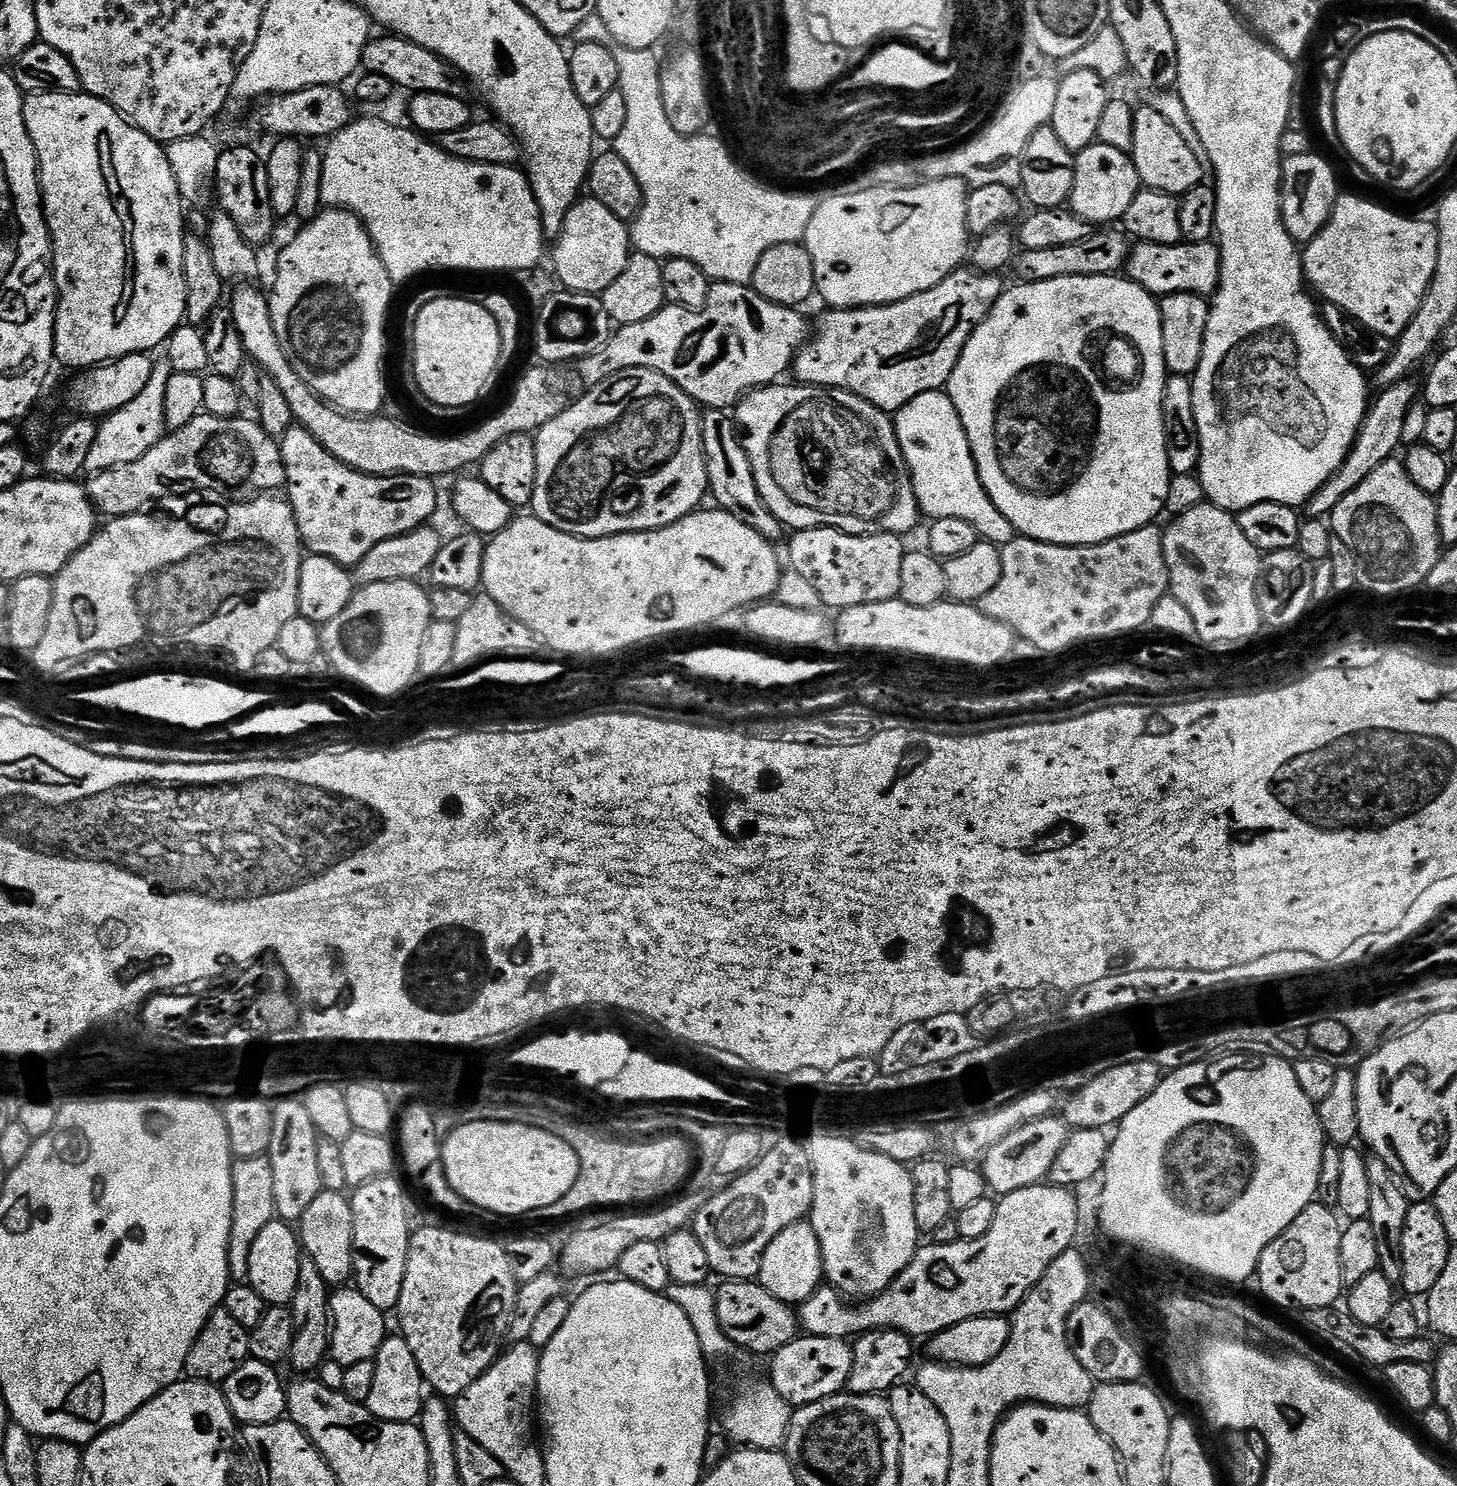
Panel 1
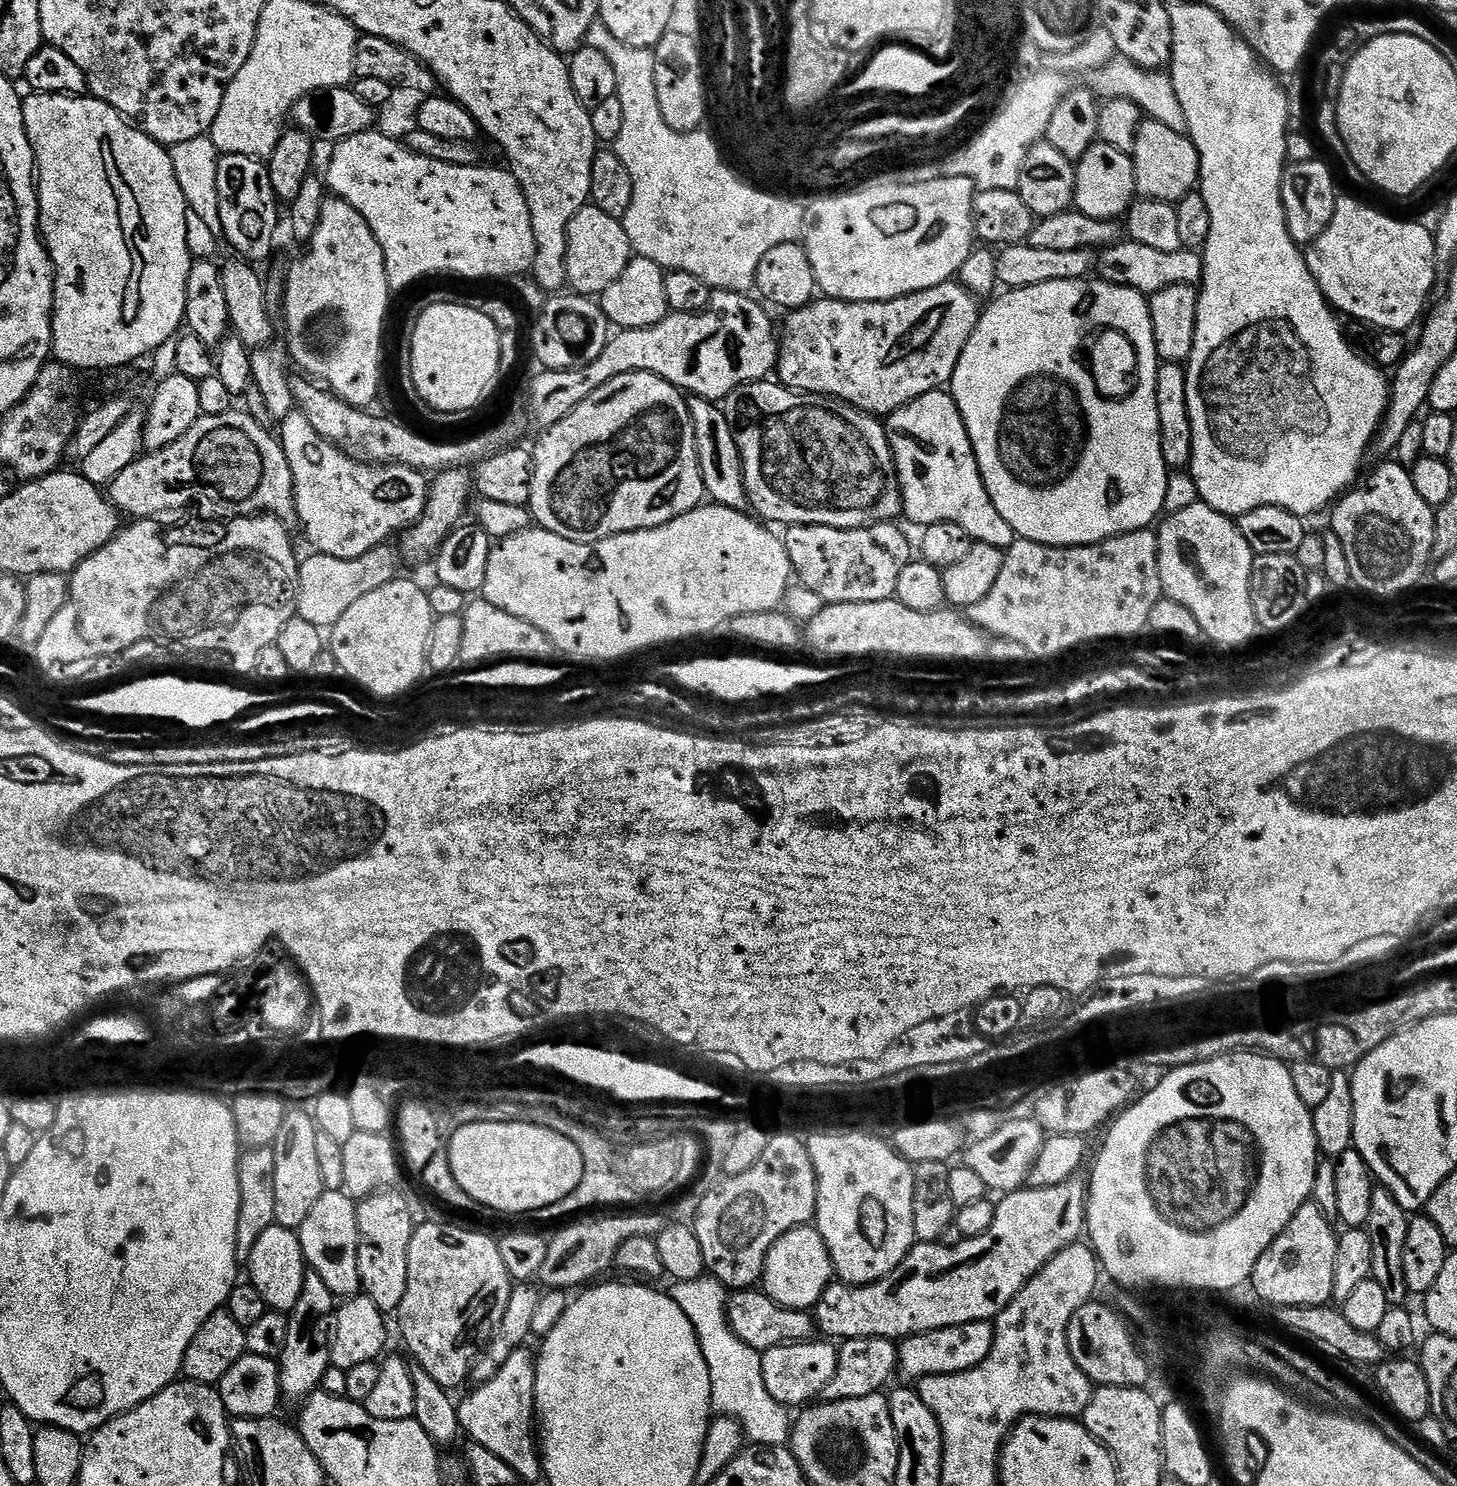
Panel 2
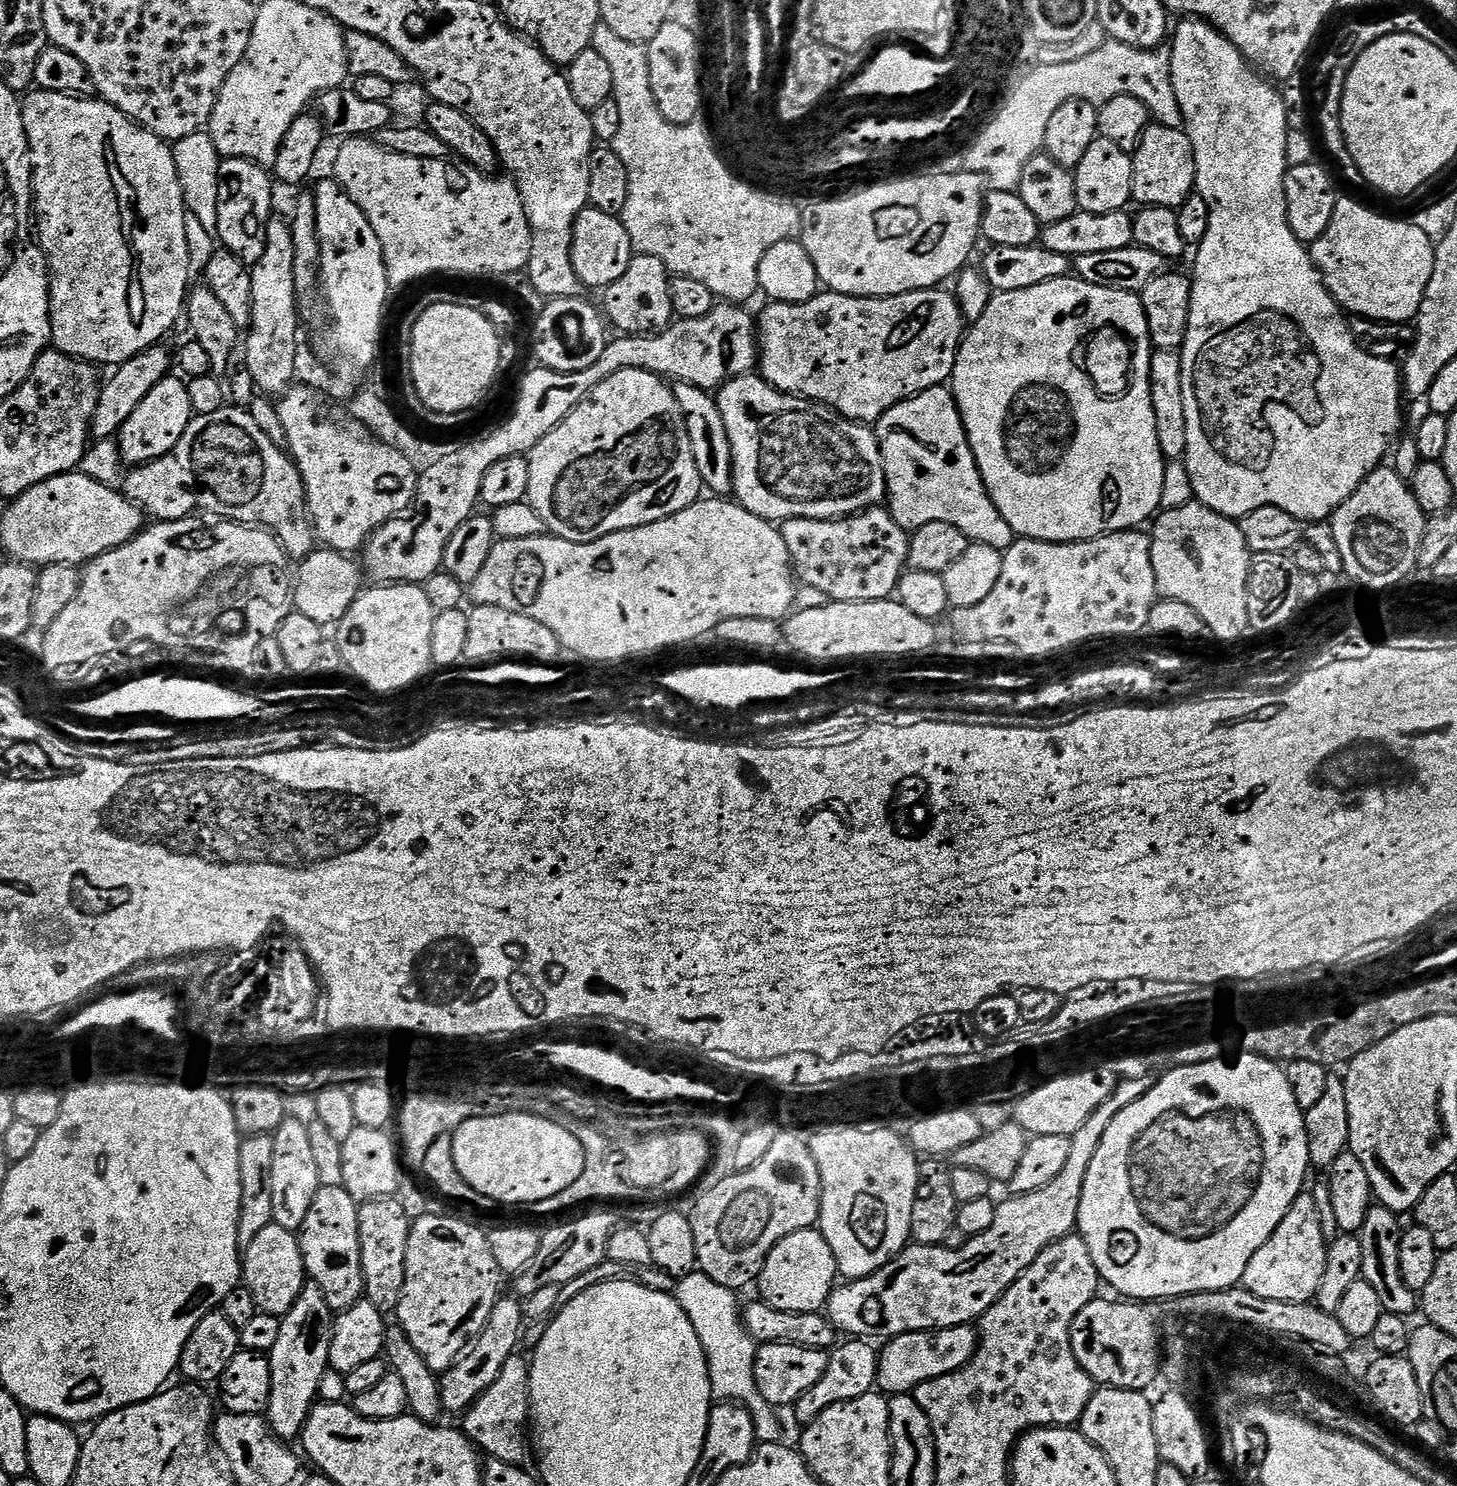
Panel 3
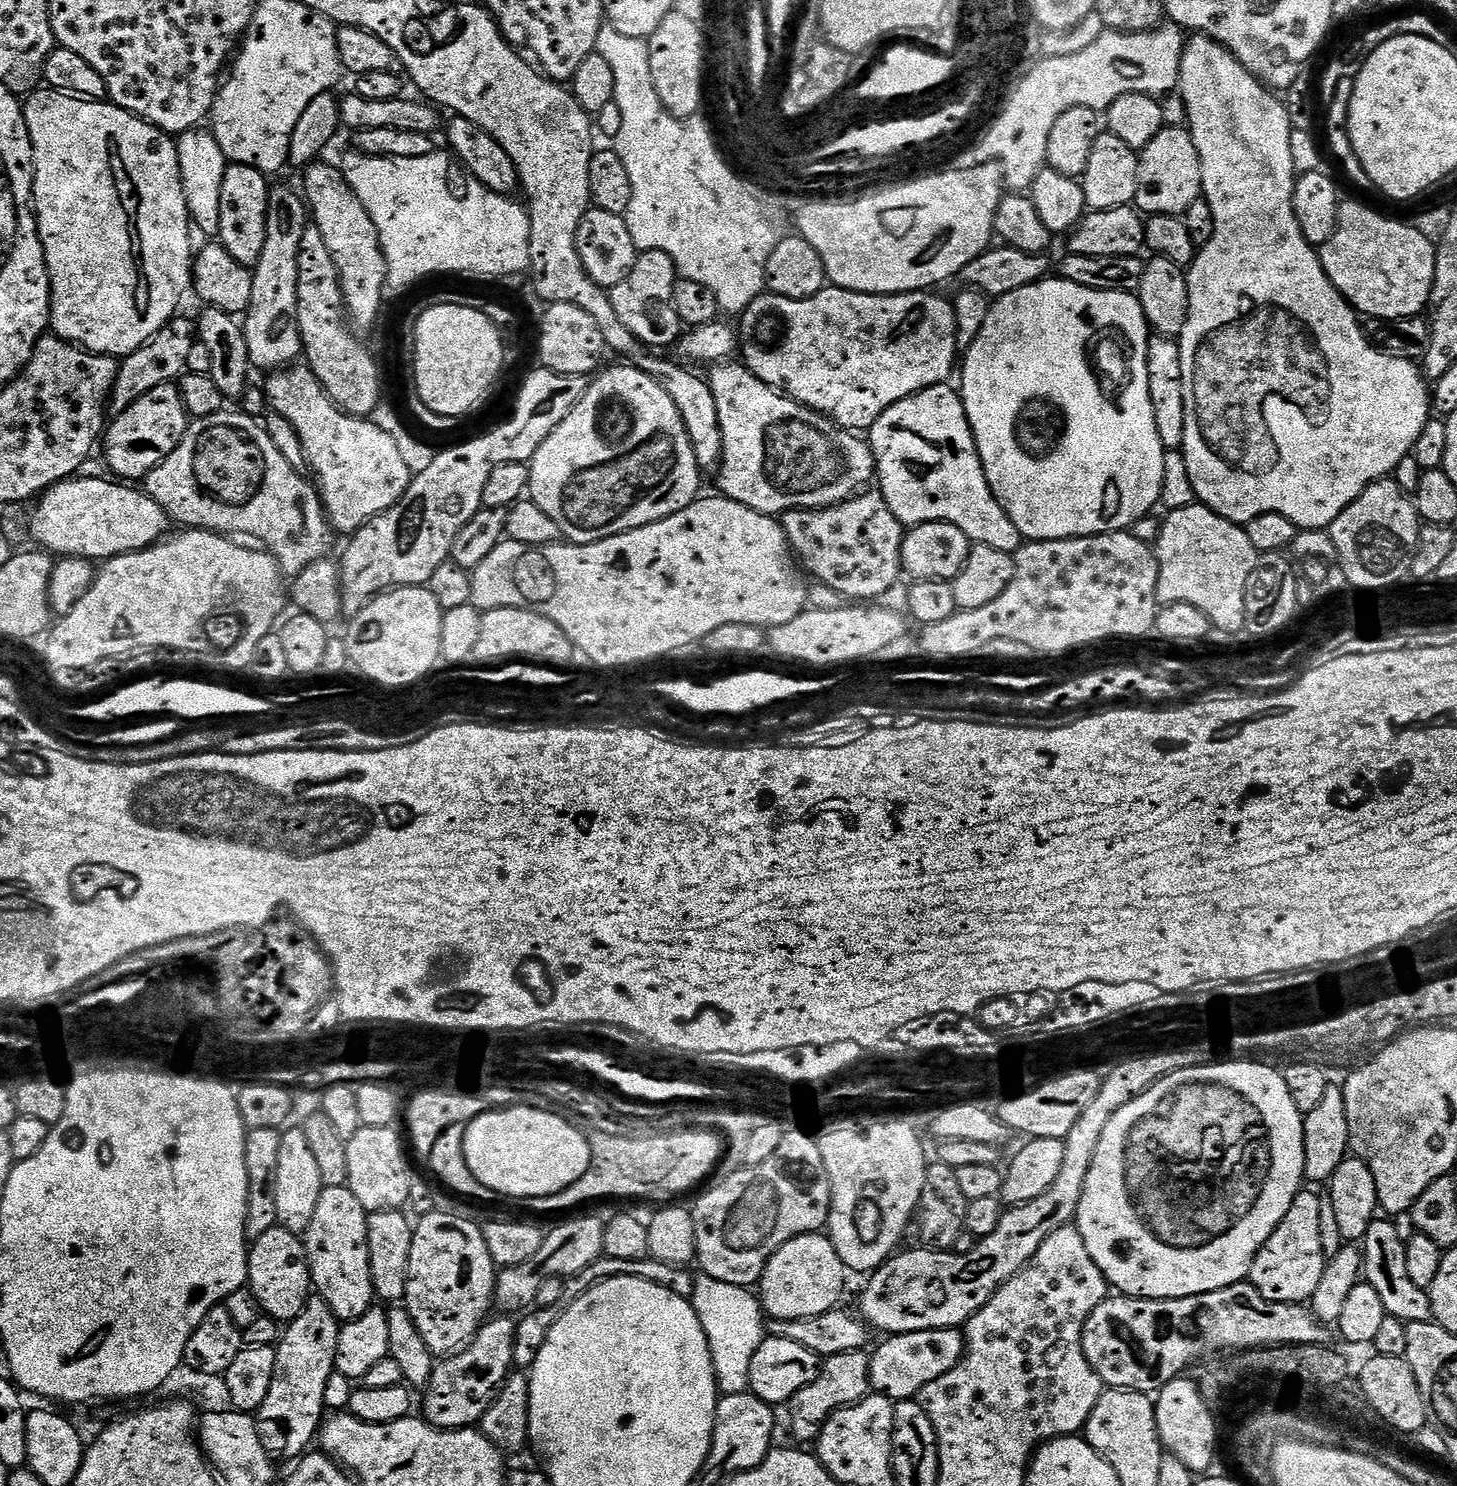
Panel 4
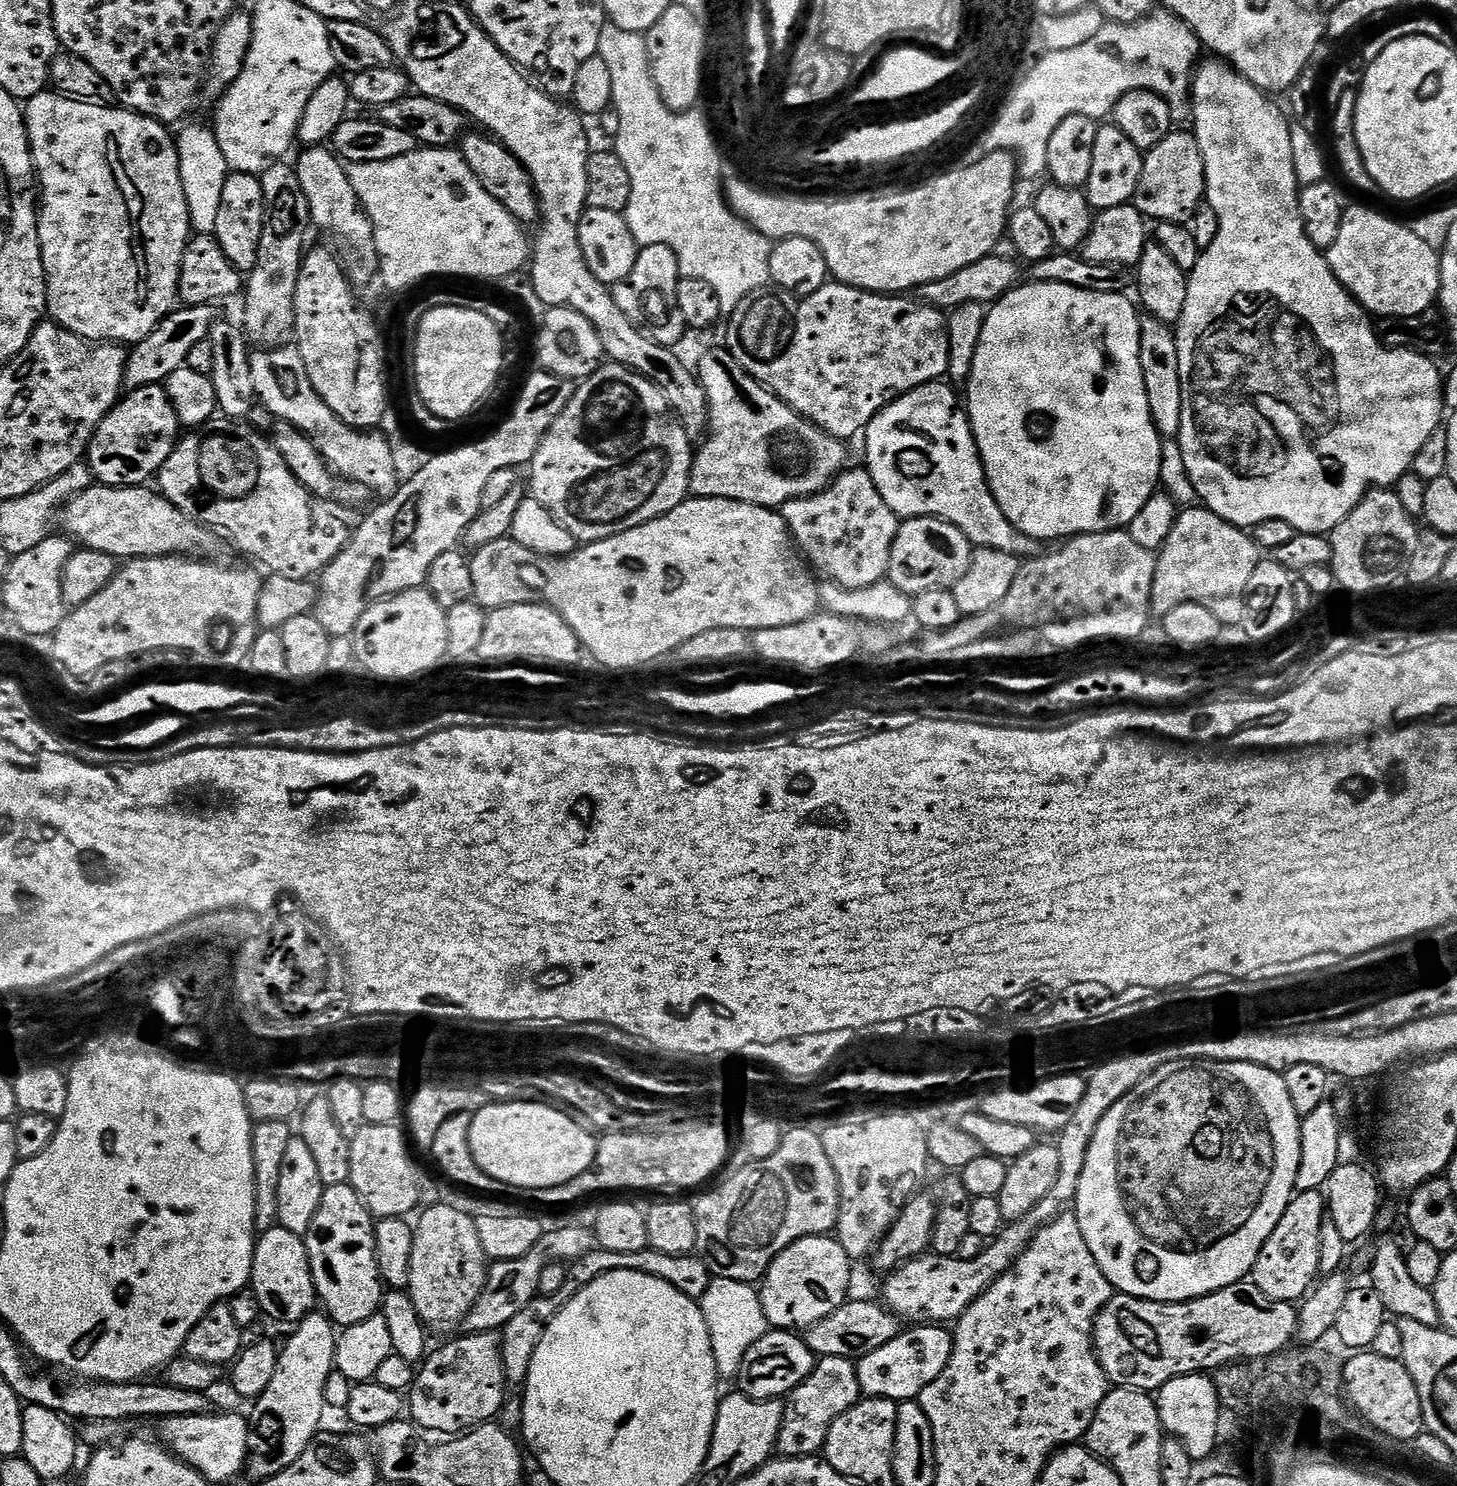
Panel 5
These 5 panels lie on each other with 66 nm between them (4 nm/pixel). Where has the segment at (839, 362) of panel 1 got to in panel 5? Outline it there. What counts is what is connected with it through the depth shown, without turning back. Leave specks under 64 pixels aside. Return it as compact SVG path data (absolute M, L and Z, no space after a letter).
M829 282L809 296L792 296L789 292L783 292L781 288L769 286L751 292L727 317L728 341L726 347L734 359L751 374L759 384L768 388L782 402L786 402L796 413L809 420L811 424L817 424L821 430L831 436L837 436L839 440L851 441L851 436L859 437L868 423L875 418L880 411L890 402L894 402L902 394L914 390L923 384L934 384L943 381L948 374L948 359L950 358L950 338L948 337L948 318L941 309L924 303L919 298L913 300L904 294L881 294L879 292L865 292L862 288L852 288L849 284Z

